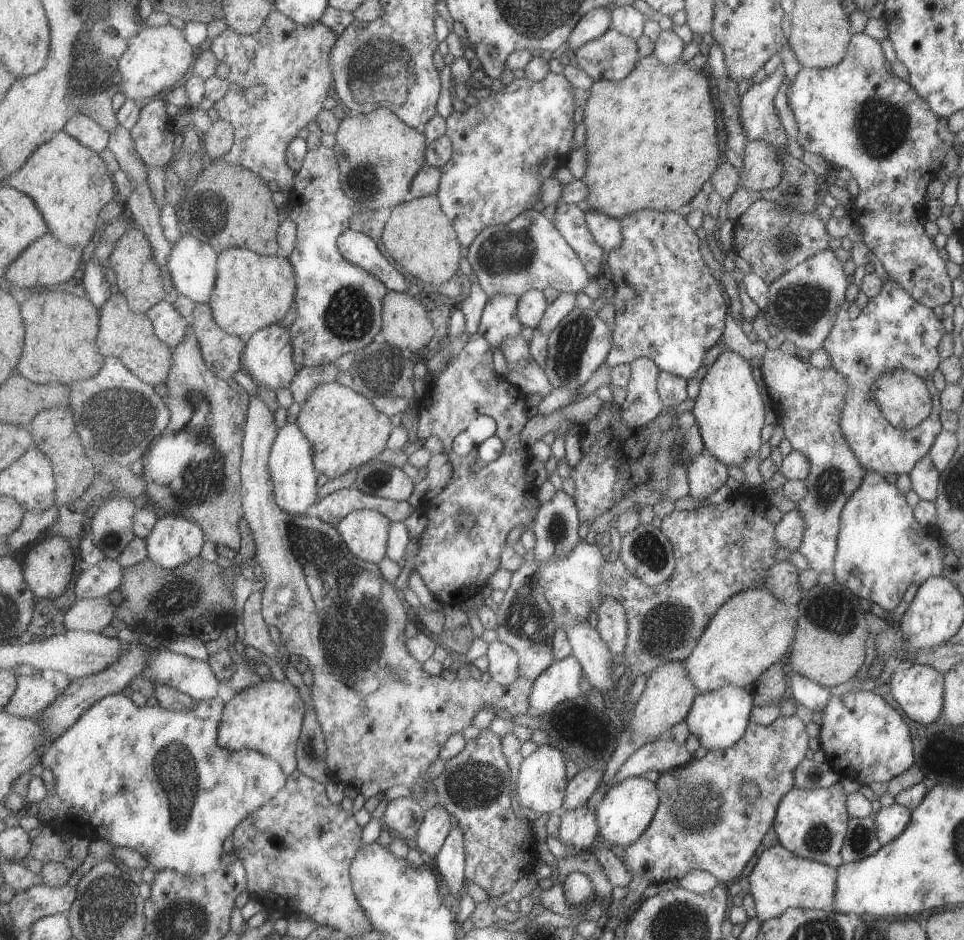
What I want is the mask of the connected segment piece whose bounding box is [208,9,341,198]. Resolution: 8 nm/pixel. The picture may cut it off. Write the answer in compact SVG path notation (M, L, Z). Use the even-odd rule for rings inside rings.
M279 9L271 15L268 16L267 24L264 24L261 32L252 34L252 35L244 35L236 30L233 30L231 27L228 27L226 31L224 31L219 37L215 38L210 42L209 48L213 50L213 52L218 56L218 59L222 63L226 63L231 67L231 76L229 78L232 88L230 88L230 93L226 98L220 100L218 103L215 103L216 107L221 119L225 119L231 121L236 128L236 147L232 148L232 152L227 156L222 156L222 158L218 158L217 160L222 160L222 162L228 162L228 164L234 164L236 166L244 166L257 174L260 174L266 181L276 181L278 183L282 194L284 194L287 198L294 192L296 189L296 178L297 173L294 168L290 165L288 152L291 148L291 145L294 143L296 138L299 138L300 132L307 128L310 122L317 119L320 115L320 112L323 112L324 106L326 106L326 100L330 98L330 88L335 86L334 82L334 68L333 68L333 52L335 51L336 44L339 43L339 38L341 36L338 35L338 32L334 28L330 28L328 24L320 23L308 25L300 25L298 22L295 22L291 17L288 17L284 12L281 12Z

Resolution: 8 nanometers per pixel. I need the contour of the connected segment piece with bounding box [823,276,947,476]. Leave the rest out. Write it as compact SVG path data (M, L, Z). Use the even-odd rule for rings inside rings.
M892 276L888 280L882 279L880 294L870 299L861 311L856 320L842 315L823 343L823 348L832 358L834 370L844 376L844 382L848 382L841 430L865 471L878 472L882 476L889 473L909 475L914 466L929 455L936 436L943 431L940 392L935 388L933 376L941 364L938 344L947 332L933 310L916 302L916 298L908 294L898 280L892 280ZM891 370L914 372L924 380L931 394L931 414L915 428L898 429L892 426L874 400L876 380Z

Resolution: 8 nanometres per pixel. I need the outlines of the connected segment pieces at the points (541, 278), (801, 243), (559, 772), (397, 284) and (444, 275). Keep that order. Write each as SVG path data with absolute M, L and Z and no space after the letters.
M538 210L522 212L509 224L488 228L469 248L469 262L479 277L483 290L492 300L494 296L522 297L534 289L550 288L562 293L585 292L591 274L580 254L568 242L555 222Z
M757 200L740 218L734 221L735 250L750 267L768 285L793 270L799 263L816 256L818 252L830 248L832 240L826 230L826 222L816 214L788 212L784 206L778 206L768 200Z
M542 746L524 759L519 776L519 797L524 807L538 815L563 813L567 800L567 791L571 784L568 778L568 756L554 746Z
M356 228L349 229L340 236L340 250L356 266L367 269L378 276L390 291L410 292L410 280L388 260L380 250L380 244Z
M438 195L407 201L390 211L386 220L384 244L390 255L420 281L436 288L450 282L461 271L464 246L455 222L443 210Z

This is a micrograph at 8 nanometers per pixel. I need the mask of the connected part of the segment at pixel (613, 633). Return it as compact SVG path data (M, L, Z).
M614 598L604 600L599 608L598 633L612 655L625 653L627 646L627 617L622 604Z

